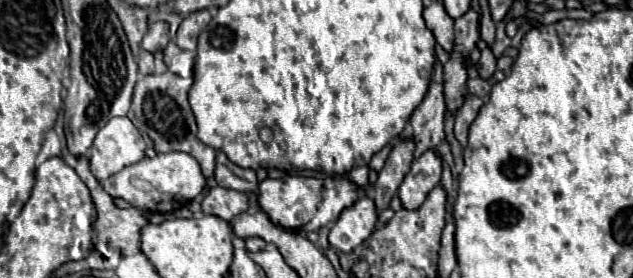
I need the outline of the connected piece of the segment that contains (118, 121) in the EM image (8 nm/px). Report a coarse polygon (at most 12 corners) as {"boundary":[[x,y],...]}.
{"boundary":[[113,117],[89,149],[107,179],[143,157],[145,141],[127,117]]}

